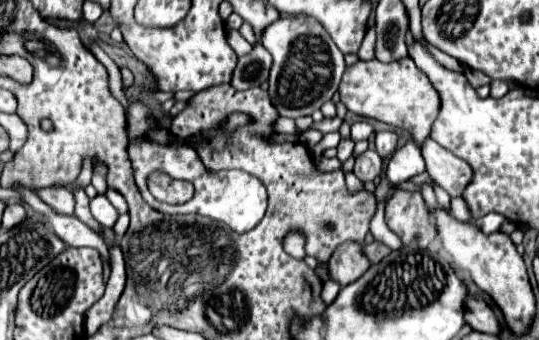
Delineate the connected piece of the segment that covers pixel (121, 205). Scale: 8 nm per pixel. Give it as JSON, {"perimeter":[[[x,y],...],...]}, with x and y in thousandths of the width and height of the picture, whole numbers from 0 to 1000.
{"perimeter":[[[200,559],[197,565],[197,582],[208,594],[208,606],[223,624],[223,629],[234,629],[237,624],[237,600],[230,588],[230,576],[223,565],[212,565],[212,559]]]}

